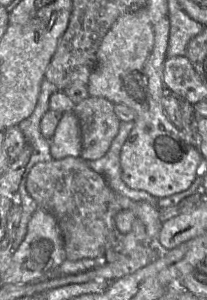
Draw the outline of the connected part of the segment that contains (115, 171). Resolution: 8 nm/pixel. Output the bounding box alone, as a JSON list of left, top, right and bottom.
[86,121,157,206]

